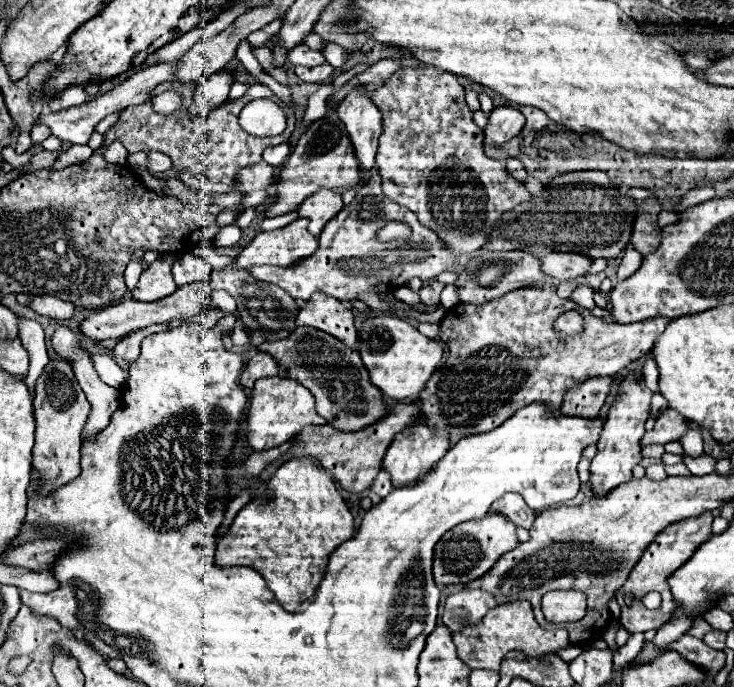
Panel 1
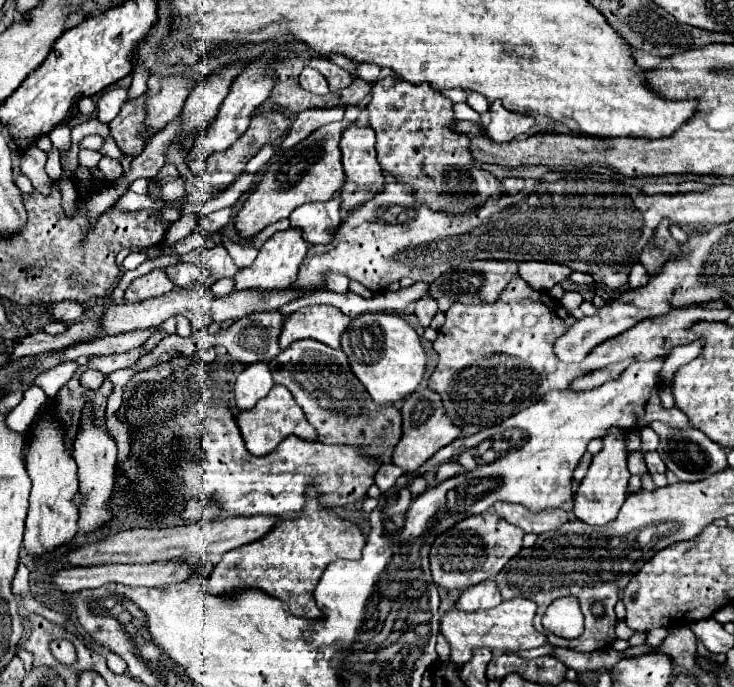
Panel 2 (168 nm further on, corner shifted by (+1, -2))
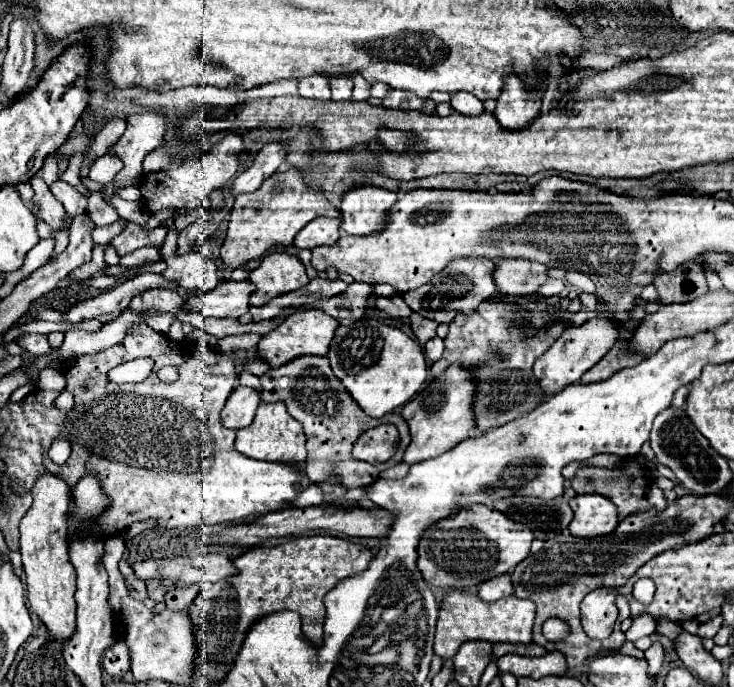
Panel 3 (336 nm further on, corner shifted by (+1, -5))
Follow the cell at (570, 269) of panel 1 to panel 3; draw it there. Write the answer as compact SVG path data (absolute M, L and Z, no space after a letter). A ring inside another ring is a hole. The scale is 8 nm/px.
M498 259L496 261L496 271L492 273L496 289L500 295L532 295L538 291L538 287L548 279L546 275L546 265L536 263L536 261L526 261L526 259Z

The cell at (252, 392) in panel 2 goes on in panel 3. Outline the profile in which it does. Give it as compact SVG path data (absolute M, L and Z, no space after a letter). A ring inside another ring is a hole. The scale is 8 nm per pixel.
M236 387L226 401L226 407L222 409L224 427L234 431L248 427L260 403L260 393L256 393L252 387Z

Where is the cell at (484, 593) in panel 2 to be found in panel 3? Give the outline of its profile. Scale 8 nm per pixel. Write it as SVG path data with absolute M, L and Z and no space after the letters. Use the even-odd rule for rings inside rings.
M498 575L496 579L482 583L480 589L478 589L478 595L484 601L498 601L498 599L512 595L512 593L514 593L514 587L512 587L512 581L510 581L510 575Z

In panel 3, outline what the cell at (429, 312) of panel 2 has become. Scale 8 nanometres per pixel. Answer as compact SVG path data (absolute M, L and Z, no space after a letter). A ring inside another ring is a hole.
M412 313L410 315L410 327L412 327L412 333L416 335L416 339L420 341L420 345L424 345L428 339L436 337L438 323L436 321L430 321L430 319L424 319L418 313Z

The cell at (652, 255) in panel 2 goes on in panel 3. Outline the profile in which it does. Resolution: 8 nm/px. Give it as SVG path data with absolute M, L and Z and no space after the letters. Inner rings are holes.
M686 261L670 273L660 273L654 279L654 287L660 293L662 303L692 301L708 291L706 277L696 261Z

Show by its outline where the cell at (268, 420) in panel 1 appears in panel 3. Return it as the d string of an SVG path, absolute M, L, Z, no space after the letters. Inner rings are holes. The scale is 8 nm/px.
M260 403L254 421L236 433L236 451L250 459L260 461L278 461L288 465L304 465L306 461L306 435L296 419L288 415L284 403Z

